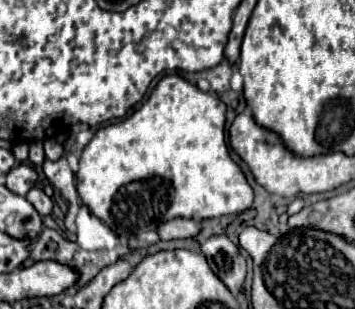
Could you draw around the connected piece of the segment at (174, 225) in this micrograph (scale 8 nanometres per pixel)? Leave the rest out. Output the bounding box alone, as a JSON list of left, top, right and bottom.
[157,219,201,241]

